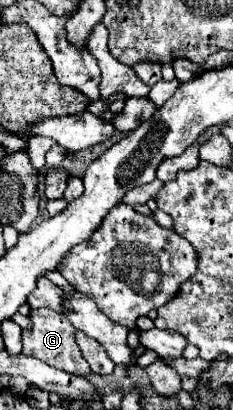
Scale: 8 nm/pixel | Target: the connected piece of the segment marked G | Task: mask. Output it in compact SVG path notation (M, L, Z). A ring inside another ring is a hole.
M33 309L29 317L33 321L33 327L23 329L23 351L21 351L23 355L37 357L47 365L53 365L77 377L89 377L93 373L89 363L81 355L81 349L75 341L75 329L73 325L69 325L69 319L65 317L65 313L53 313L49 309Z

